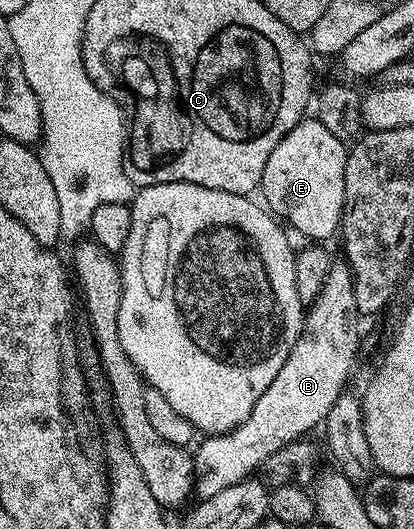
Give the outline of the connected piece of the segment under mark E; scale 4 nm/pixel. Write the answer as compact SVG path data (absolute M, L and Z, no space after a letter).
M306 116L301 119L279 144L267 156L267 168L263 168L263 176L259 187L260 197L264 205L282 223L299 228L299 232L309 236L312 240L325 240L338 233L341 228L341 214L345 210L345 156L347 146L342 139L335 137L323 124L319 124L316 117Z

